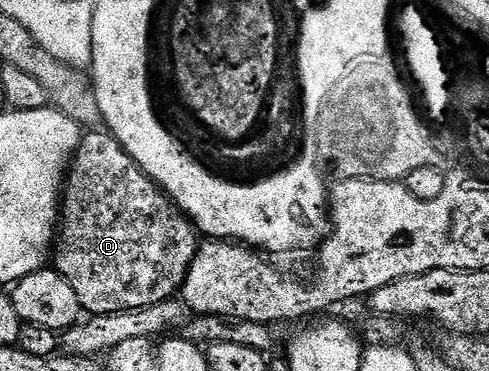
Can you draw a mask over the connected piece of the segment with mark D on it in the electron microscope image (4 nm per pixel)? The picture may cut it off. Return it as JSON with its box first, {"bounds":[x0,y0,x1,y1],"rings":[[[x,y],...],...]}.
{"bounds":[51,130,199,316],"rings":[[[89,130],[82,135],[81,145],[73,155],[63,185],[59,231],[51,260],[56,272],[71,282],[71,290],[75,290],[75,298],[79,298],[86,313],[102,316],[150,308],[164,300],[174,299],[180,293],[189,269],[187,262],[197,253],[199,236],[192,223],[185,222],[180,228],[176,215],[178,213],[171,207],[169,197],[125,153],[125,147],[113,135],[105,130]]]}

